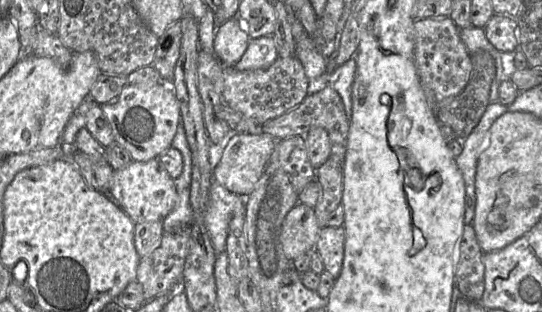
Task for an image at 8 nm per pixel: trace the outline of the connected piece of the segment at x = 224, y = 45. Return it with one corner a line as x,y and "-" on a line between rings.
238,16
228,19
216,28
214,54
227,67
235,67
245,53
250,36

